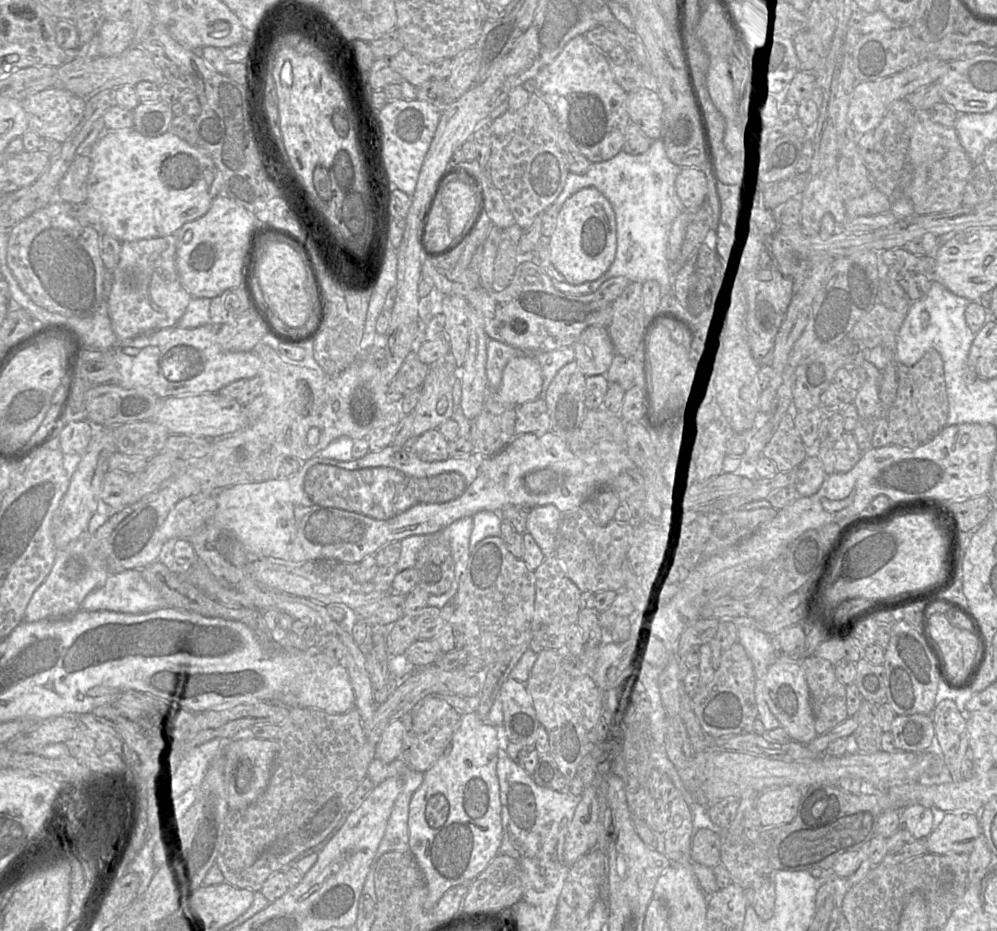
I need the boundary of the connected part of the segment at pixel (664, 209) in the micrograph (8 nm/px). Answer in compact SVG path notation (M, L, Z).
M663 139L651 142L650 148L639 155L621 150L609 160L590 163L584 174L569 172L562 192L554 201L558 212L564 202L582 188L597 189L610 203L616 222L617 247L615 258L607 271L598 279L579 285L552 281L556 289L572 295L595 292L609 278L623 276L630 282L656 281L663 294L672 293L672 279L676 268L683 264L671 264L666 257L668 236L672 223L683 208L675 192L675 180L681 169L667 157Z

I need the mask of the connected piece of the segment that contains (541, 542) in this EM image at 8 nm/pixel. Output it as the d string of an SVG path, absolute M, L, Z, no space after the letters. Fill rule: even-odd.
M552 504L529 509L526 532L533 537L545 557L555 555L561 515L562 512Z

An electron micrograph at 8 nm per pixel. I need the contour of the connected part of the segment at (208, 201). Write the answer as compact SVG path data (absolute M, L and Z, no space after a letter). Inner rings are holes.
M134 127L123 129L108 129L108 133L99 138L90 149L91 170L87 178L87 202L100 214L102 230L120 241L136 241L167 236L180 229L185 223L204 216L211 207L212 201L222 190L222 174L208 152L190 145L174 133L167 131L156 137L141 134Z

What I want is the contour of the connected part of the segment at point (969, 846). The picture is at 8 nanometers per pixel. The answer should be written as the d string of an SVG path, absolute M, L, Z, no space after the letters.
M947 813L939 826L926 838L927 850L928 853L941 855L970 854L981 834L975 814Z

